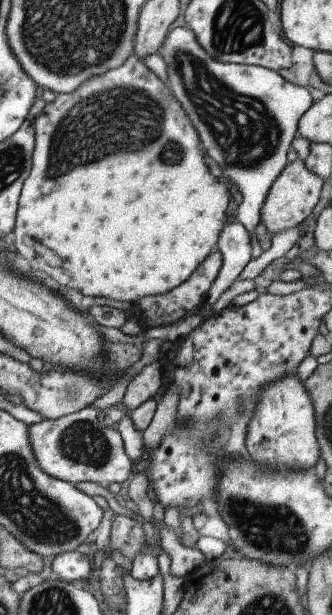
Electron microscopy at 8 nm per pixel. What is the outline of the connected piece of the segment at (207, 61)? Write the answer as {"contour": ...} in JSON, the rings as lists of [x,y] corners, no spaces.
{"contour":[[[186,26],[176,27],[167,35],[165,33],[165,39],[157,53],[168,64],[167,85],[170,92],[189,117],[195,133],[198,133],[202,150],[221,167],[222,179],[233,191],[230,218],[241,223],[248,234],[255,233],[265,195],[286,166],[285,155],[295,137],[299,118],[313,101],[309,91],[283,80],[277,72],[261,66],[215,61],[207,51],[201,49],[193,31]]]}

